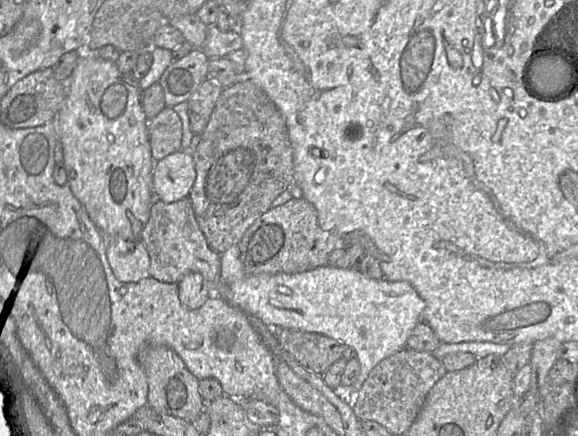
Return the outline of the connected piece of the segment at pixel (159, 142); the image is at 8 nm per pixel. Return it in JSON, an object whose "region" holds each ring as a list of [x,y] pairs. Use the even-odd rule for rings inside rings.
{"region":[[[166,106],[158,115],[149,120],[149,141],[155,161],[181,150],[182,138],[182,121],[172,107]]]}

